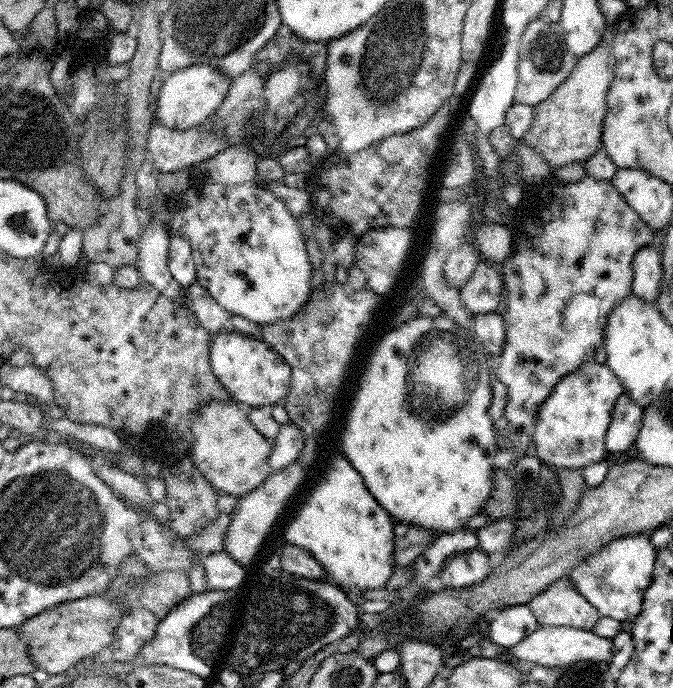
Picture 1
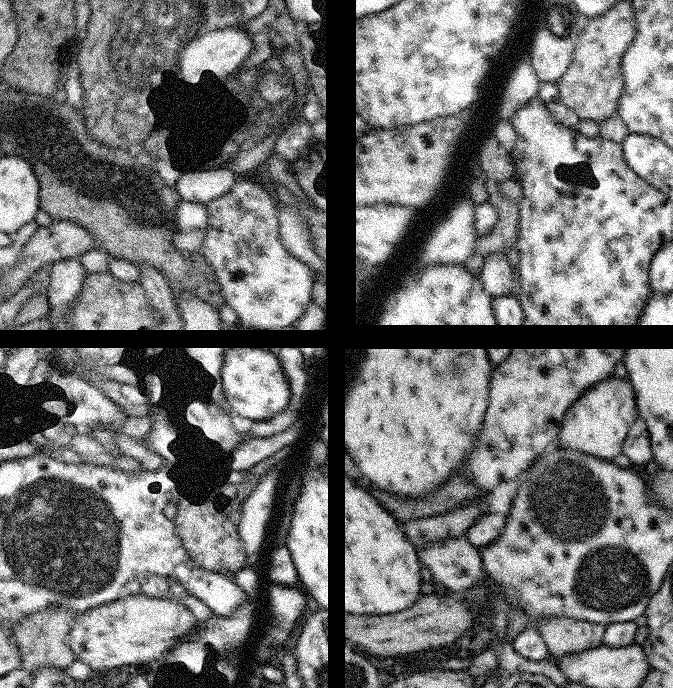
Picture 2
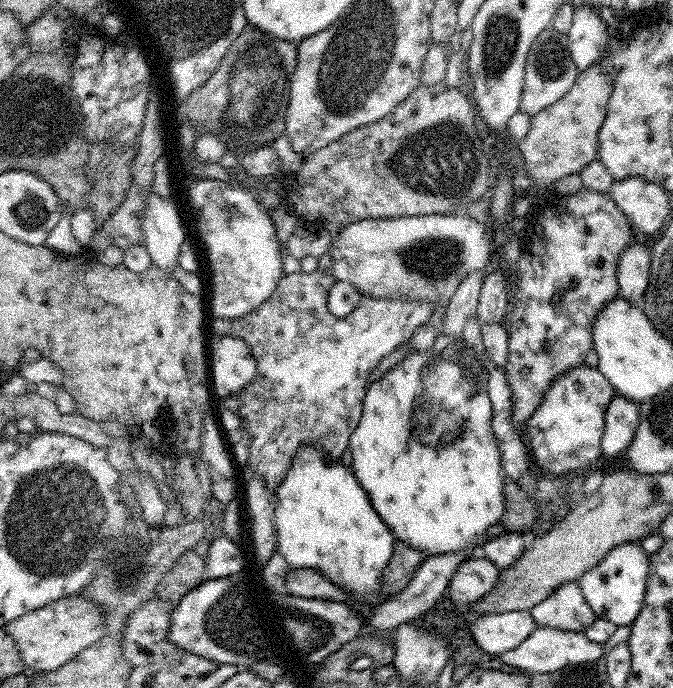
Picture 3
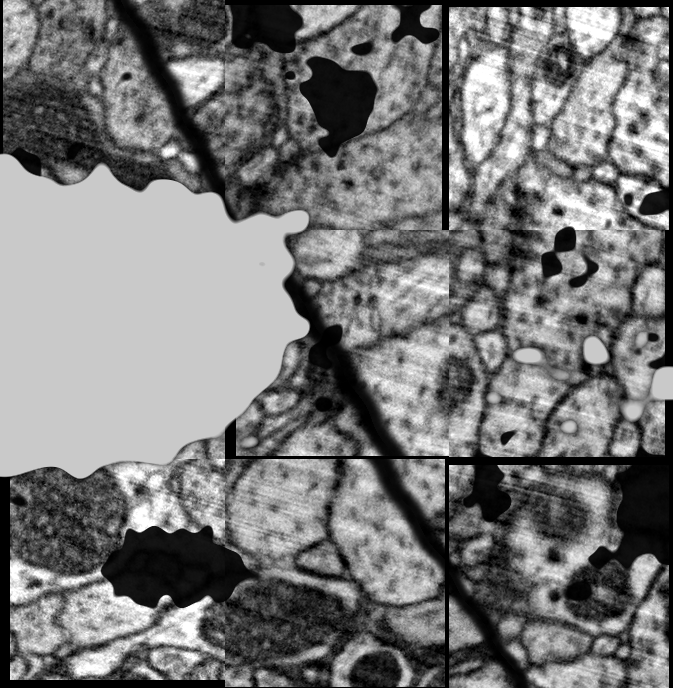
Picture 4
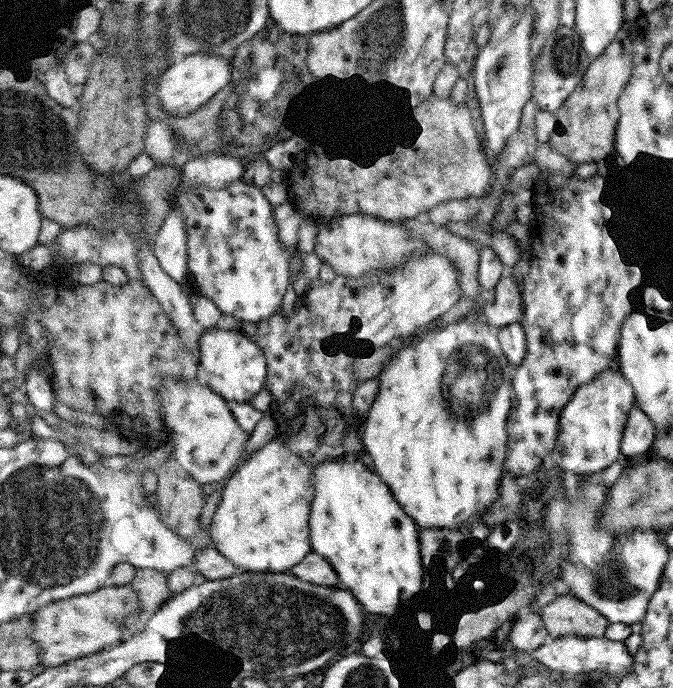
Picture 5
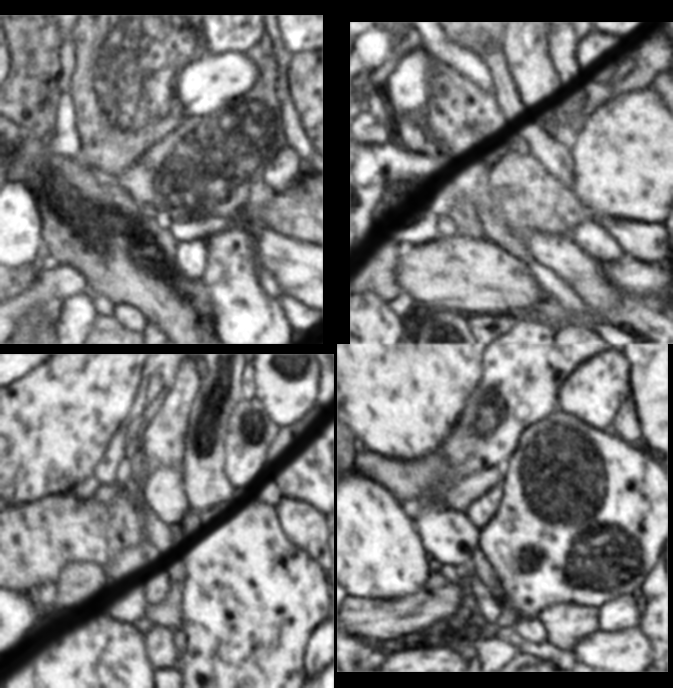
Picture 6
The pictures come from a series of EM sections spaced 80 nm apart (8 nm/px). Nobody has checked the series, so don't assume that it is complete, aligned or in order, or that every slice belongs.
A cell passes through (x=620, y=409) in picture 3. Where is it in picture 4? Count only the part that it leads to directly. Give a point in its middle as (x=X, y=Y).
(x=625, y=443)

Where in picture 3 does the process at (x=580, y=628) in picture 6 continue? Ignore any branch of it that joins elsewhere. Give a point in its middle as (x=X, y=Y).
(x=565, y=608)

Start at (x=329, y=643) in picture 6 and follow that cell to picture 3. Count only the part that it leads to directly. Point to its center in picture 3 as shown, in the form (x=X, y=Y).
(x=633, y=267)

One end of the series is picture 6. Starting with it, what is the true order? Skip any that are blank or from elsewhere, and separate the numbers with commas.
6, 2, 4, 5, 1, 3

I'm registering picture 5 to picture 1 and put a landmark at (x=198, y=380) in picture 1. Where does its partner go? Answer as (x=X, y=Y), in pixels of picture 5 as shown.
(x=182, y=373)

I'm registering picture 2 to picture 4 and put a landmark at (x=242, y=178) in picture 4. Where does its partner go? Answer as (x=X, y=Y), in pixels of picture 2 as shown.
(x=279, y=156)

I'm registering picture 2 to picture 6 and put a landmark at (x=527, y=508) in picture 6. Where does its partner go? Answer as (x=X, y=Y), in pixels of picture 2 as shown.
(x=531, y=531)

